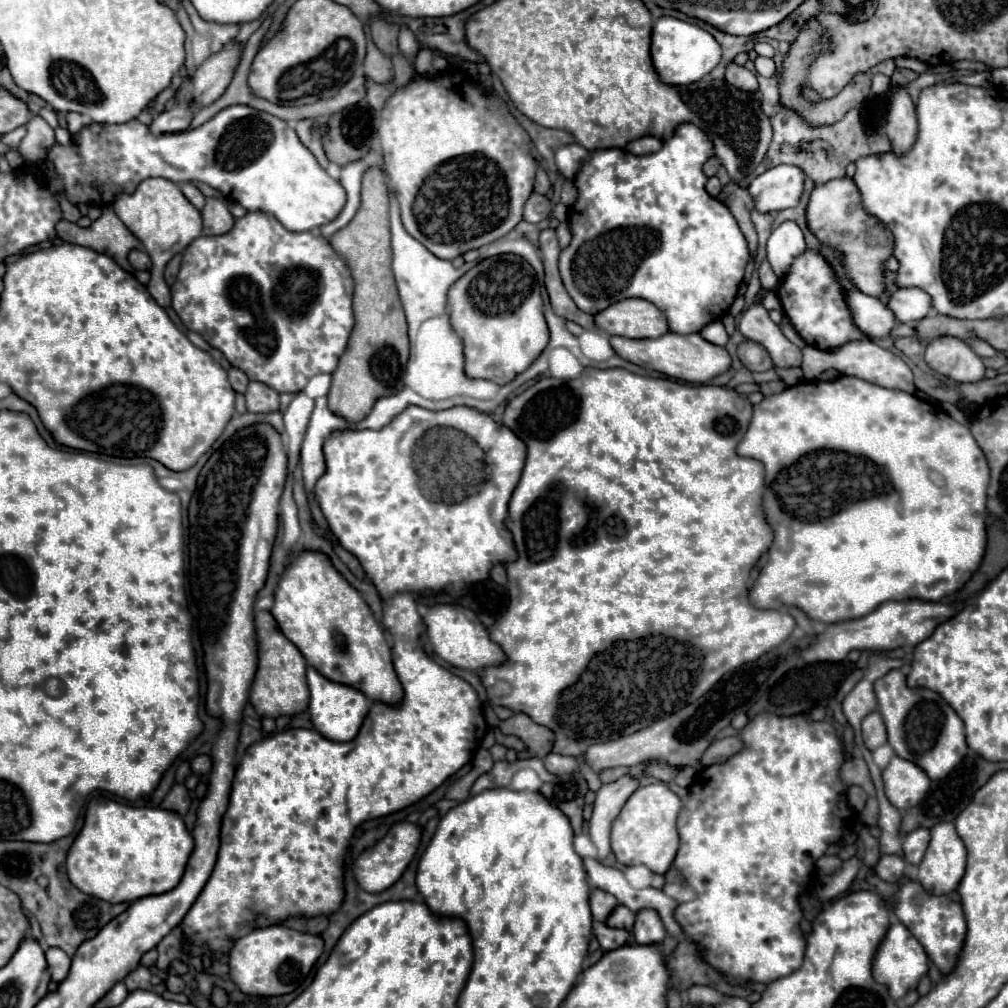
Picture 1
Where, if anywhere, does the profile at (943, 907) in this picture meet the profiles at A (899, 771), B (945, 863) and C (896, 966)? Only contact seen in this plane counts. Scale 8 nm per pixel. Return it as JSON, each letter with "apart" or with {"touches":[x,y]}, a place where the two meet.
{"A":"apart","B":{"touches":[929,892]},"C":{"touches":[916,939]}}

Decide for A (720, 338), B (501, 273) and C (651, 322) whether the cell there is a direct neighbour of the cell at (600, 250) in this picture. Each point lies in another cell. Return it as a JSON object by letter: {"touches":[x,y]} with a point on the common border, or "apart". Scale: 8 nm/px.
{"A":{"touches":[709,323]},"B":"apart","C":{"touches":[642,299]}}

